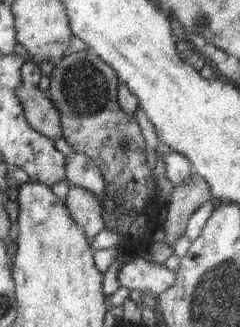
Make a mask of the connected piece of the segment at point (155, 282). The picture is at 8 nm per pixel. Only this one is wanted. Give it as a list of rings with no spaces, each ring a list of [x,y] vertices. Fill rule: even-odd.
[[[141,255],[124,263],[119,269],[118,280],[121,286],[131,290],[159,295],[175,283],[176,271],[168,269],[164,264],[154,263],[145,255]]]

